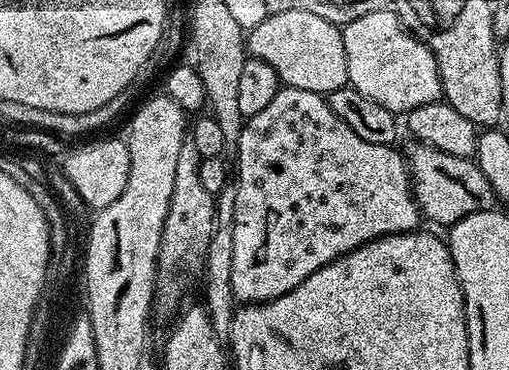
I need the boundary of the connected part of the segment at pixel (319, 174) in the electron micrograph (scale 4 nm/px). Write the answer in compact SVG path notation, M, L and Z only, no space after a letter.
M282 86L281 90L275 93L271 105L267 105L267 109L248 116L244 120L244 127L235 152L237 192L235 193L234 248L231 264L231 289L234 300L241 305L269 303L273 299L291 293L295 285L307 281L307 277L311 277L311 273L315 273L323 265L335 261L340 255L351 253L356 247L361 247L372 239L382 239L384 235L402 235L408 231L418 230L422 226L423 216L413 197L413 181L409 177L406 156L402 152L400 155L397 149L393 145L371 145L371 141L363 141L363 137L359 137L355 129L349 128L344 121L339 121L339 117L335 117L326 96L311 93L307 89Z

